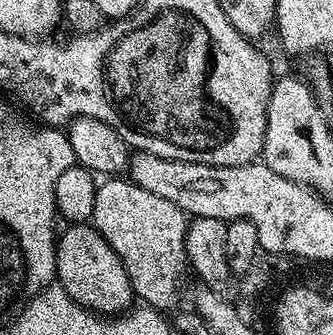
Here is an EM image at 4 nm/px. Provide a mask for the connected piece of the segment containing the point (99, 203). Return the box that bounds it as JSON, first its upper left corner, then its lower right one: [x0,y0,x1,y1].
[92,178,188,310]

